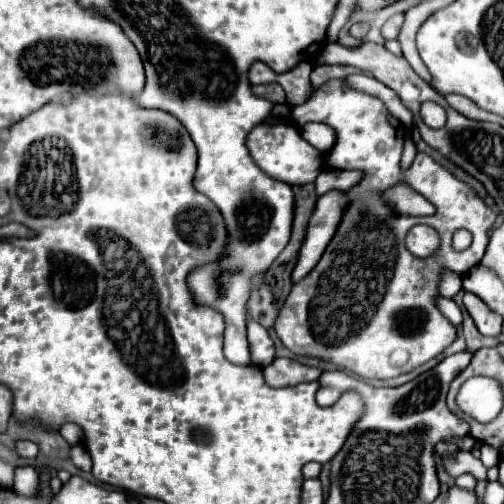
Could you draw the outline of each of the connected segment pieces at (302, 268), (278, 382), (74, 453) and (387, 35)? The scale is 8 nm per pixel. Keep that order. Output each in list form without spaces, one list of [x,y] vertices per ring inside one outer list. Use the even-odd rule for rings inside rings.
[[[333,190],[317,200],[313,216],[307,226],[303,246],[299,250],[299,262],[295,264],[295,270],[291,276],[293,284],[303,280],[313,270],[313,266],[319,262],[321,254],[325,252],[329,238],[335,234],[339,220],[345,212],[345,196],[343,194],[345,192]]]
[[[275,358],[269,366],[265,366],[265,380],[273,388],[281,386],[295,386],[301,382],[315,382],[321,376],[321,368],[305,366],[297,360],[289,358]]]
[[[71,446],[69,450],[69,458],[73,460],[73,464],[77,468],[81,468],[83,472],[91,472],[91,456],[87,454],[87,450],[83,450],[83,446]]]
[[[393,14],[385,24],[383,24],[383,38],[385,40],[395,40],[399,36],[399,30],[401,30],[401,24],[403,24],[403,14]]]

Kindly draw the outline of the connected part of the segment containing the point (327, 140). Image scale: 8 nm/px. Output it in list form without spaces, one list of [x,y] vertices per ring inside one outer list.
[[[319,122],[305,124],[301,134],[311,146],[315,146],[321,152],[329,152],[333,148],[333,144],[335,144],[335,132],[327,124],[319,124]]]

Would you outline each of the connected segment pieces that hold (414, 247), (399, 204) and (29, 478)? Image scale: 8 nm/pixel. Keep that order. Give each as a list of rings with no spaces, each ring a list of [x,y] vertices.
[[[415,226],[407,234],[407,250],[417,258],[427,258],[431,254],[429,246],[437,246],[439,250],[439,234],[431,226]]]
[[[395,186],[387,190],[387,200],[395,206],[399,214],[411,214],[411,216],[427,216],[435,214],[435,206],[421,198],[417,192],[413,192],[409,186]]]
[[[17,466],[15,468],[15,490],[23,496],[29,496],[31,490],[39,486],[39,478],[33,466]]]

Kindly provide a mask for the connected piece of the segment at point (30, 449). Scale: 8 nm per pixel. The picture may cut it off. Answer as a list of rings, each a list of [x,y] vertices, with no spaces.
[[[17,440],[17,442],[15,442],[15,448],[17,448],[17,454],[19,454],[21,458],[33,460],[33,458],[37,458],[37,454],[39,454],[37,444],[33,444],[33,442],[29,442],[29,440]]]

